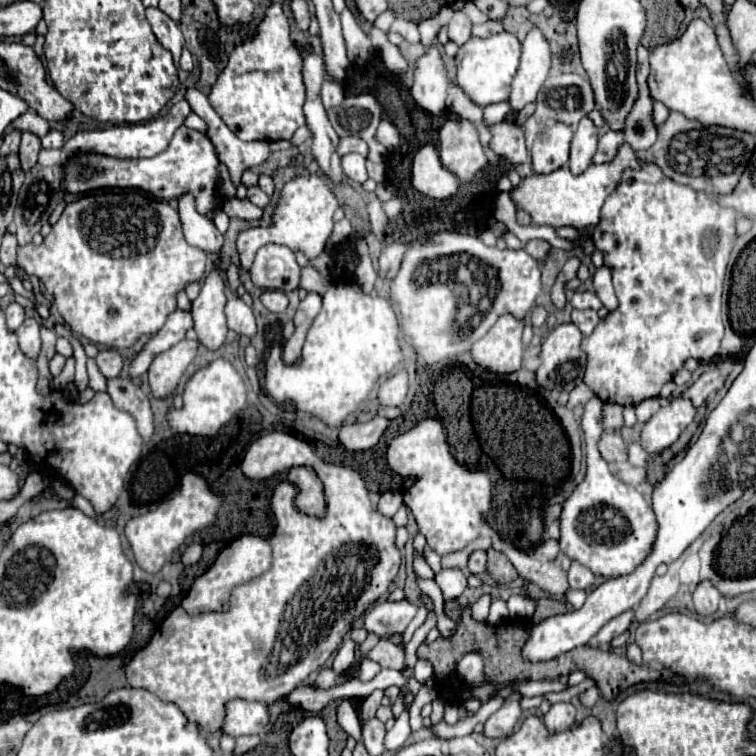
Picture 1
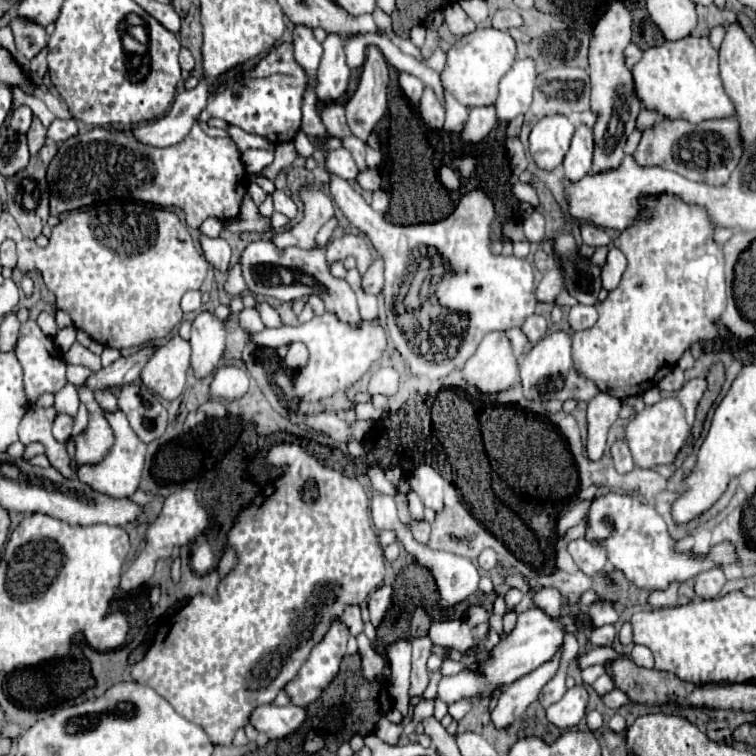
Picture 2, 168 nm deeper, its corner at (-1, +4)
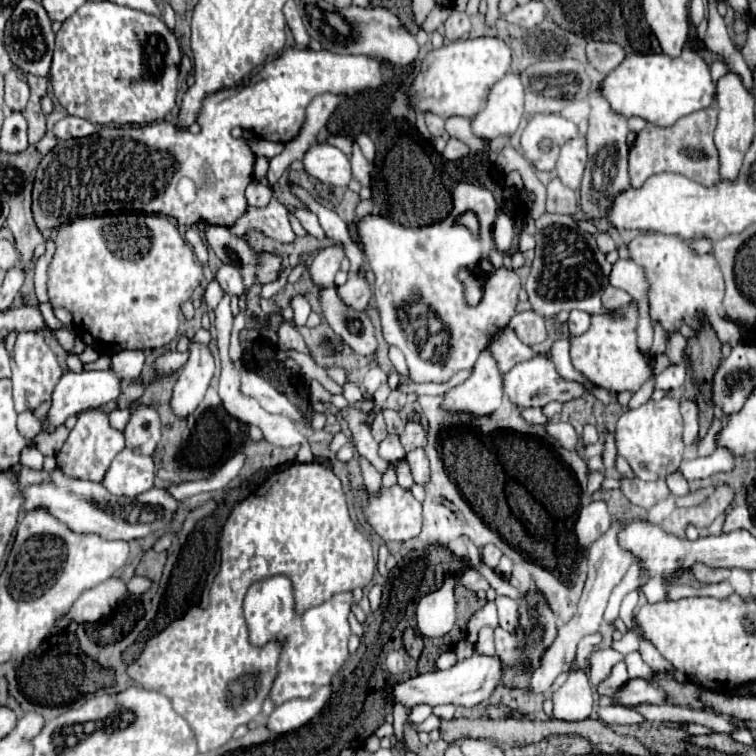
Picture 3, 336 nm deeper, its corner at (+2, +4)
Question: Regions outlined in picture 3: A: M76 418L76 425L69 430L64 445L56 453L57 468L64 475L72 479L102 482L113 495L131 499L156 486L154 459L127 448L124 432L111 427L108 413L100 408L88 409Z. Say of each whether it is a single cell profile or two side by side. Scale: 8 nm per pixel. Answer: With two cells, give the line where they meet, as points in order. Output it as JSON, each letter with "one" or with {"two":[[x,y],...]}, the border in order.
{"A":{"two":[[125,447],[111,460],[101,479],[102,481]]}}

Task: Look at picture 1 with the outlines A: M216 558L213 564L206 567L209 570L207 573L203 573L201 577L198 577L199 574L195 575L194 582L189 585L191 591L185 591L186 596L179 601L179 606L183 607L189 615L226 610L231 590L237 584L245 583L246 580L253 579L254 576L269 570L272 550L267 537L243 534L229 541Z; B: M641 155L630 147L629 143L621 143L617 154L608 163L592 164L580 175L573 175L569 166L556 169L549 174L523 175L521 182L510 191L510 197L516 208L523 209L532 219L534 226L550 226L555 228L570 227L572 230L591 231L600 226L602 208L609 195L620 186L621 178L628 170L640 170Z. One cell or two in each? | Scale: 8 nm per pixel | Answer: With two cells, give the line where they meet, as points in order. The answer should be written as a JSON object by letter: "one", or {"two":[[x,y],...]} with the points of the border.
{"A":"one","B":"one"}

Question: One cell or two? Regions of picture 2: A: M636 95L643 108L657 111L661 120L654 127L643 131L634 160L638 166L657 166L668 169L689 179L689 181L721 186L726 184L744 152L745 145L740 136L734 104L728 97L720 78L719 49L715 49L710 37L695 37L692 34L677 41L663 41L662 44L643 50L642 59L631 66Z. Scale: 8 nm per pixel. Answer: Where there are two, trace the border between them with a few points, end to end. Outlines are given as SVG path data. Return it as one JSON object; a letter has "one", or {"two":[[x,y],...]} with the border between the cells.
{"A":{"two":[[662,117],[684,118],[695,123],[714,118],[734,117]]}}

